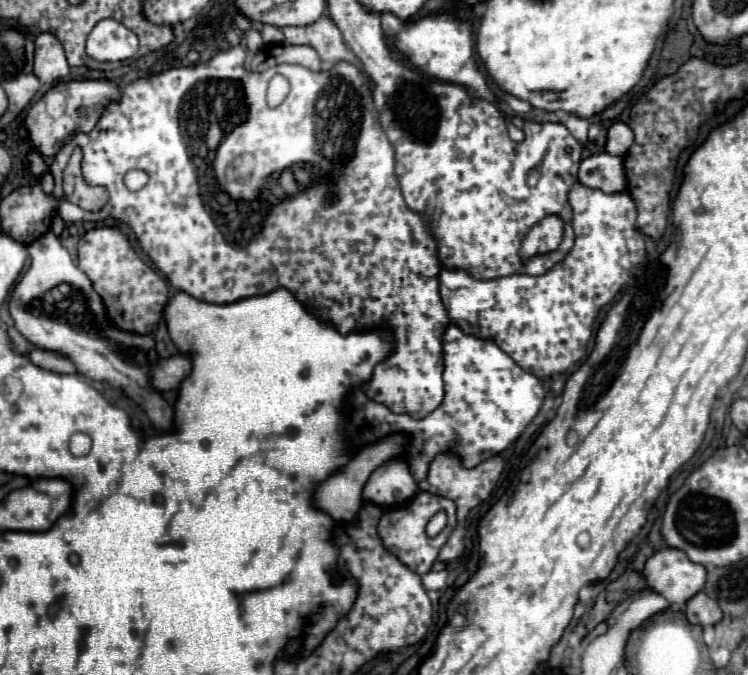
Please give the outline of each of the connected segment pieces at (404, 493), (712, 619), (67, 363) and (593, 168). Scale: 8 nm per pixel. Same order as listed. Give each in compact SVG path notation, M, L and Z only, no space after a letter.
M391 458L371 472L365 488L363 500L377 506L397 506L409 502L417 492L417 482L403 458Z
M699 592L687 602L685 616L691 624L711 626L723 618L723 612L719 610L719 604L713 598L709 598L705 592Z
M37 348L31 350L29 360L43 370L51 370L51 372L57 372L57 374L75 374L75 366L73 366L71 360L57 356L53 352L47 352L47 350L37 350Z
M607 152L585 158L579 166L579 182L587 188L595 188L605 194L627 192L623 158L611 156Z

